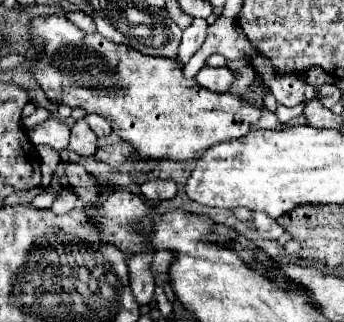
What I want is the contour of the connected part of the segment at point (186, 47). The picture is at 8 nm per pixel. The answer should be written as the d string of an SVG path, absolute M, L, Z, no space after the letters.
M196 18L184 30L182 40L180 40L180 46L178 46L178 56L176 56L176 62L180 66L184 66L194 56L194 52L200 48L200 44L204 42L204 36L206 36L206 28L208 28L208 22L202 20L202 18Z

